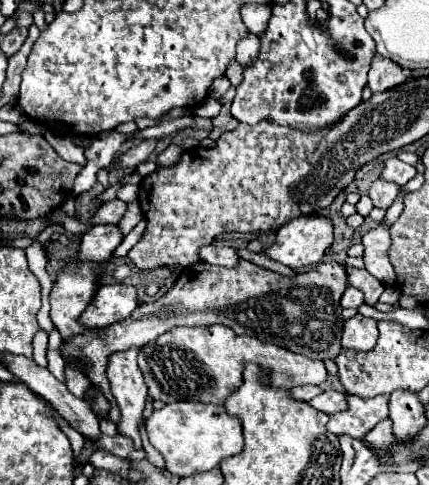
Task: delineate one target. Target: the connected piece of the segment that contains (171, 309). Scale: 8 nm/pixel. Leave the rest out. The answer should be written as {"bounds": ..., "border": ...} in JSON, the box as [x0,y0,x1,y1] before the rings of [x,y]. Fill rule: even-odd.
{"bounds":[63,259,347,423],"border":[[[239,259],[239,263],[231,269],[199,261],[185,267],[175,285],[161,299],[137,307],[133,317],[127,321],[119,321],[119,325],[105,329],[95,329],[83,337],[75,337],[75,341],[63,343],[63,357],[87,357],[87,361],[91,361],[91,381],[99,381],[99,385],[103,385],[103,391],[111,401],[109,419],[117,423],[119,409],[105,379],[105,363],[111,353],[125,351],[129,347],[143,347],[177,325],[193,327],[221,323],[231,327],[237,335],[251,335],[265,343],[275,343],[293,353],[301,353],[309,359],[335,361],[341,353],[343,317],[339,299],[345,289],[347,275],[345,267],[339,263],[319,263],[317,267],[295,277],[283,277],[247,259]]]}

